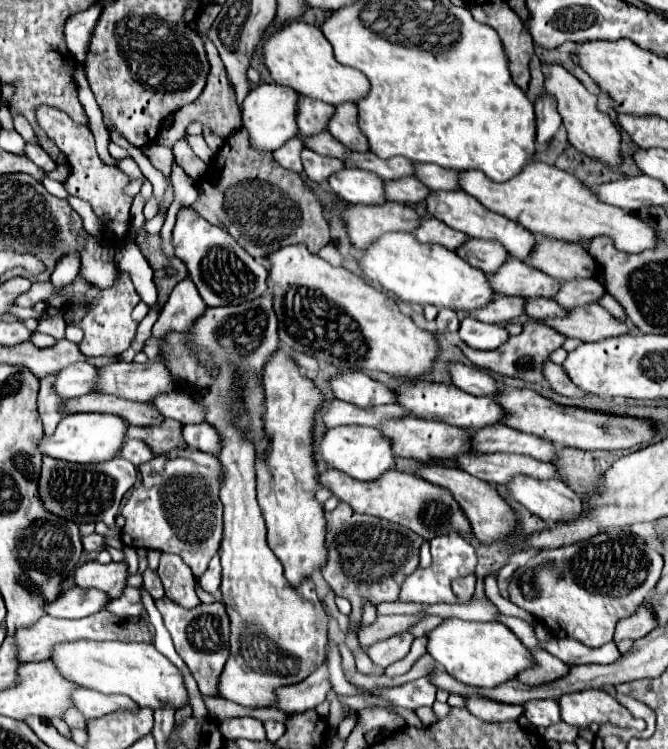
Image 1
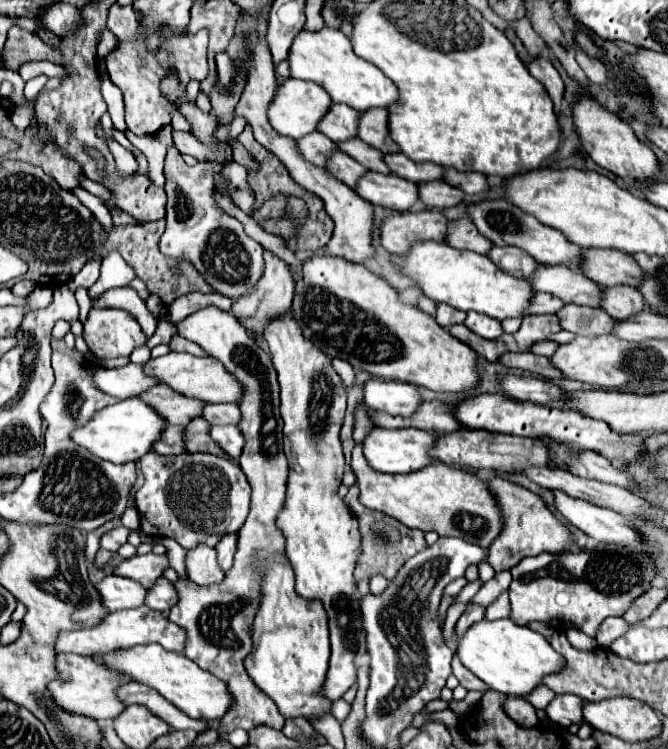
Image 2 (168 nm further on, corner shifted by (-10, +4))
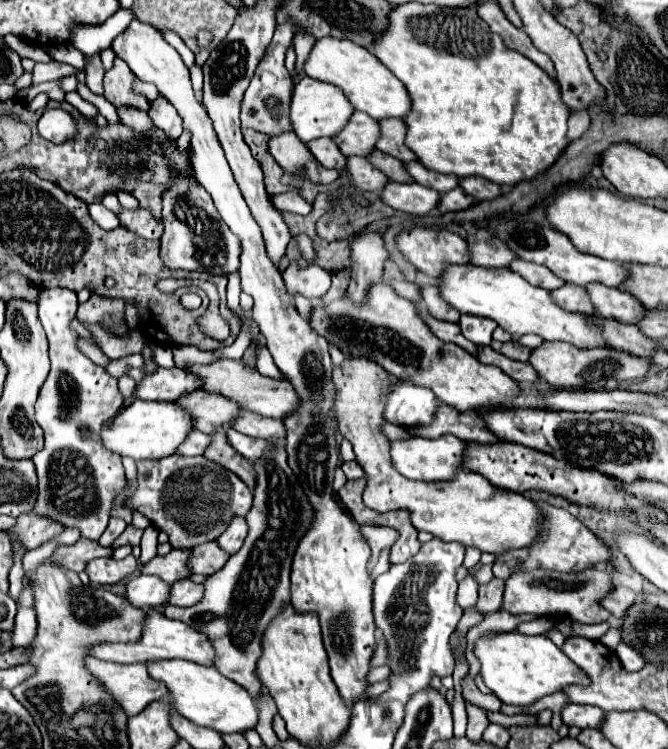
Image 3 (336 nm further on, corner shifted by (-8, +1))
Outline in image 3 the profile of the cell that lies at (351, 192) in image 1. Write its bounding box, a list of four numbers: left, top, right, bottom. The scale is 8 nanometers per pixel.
[380,181,440,215]

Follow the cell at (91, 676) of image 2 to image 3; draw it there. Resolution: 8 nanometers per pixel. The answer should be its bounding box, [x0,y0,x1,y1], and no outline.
[86,657,168,717]

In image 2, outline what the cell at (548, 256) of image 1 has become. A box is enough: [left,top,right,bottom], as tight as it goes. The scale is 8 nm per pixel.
[580,250,644,286]

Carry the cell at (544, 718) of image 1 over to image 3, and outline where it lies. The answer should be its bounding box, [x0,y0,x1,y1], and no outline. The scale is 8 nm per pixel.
[562,705,604,729]

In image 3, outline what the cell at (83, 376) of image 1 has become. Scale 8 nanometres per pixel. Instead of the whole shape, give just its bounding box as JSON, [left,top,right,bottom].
[132,367,200,401]

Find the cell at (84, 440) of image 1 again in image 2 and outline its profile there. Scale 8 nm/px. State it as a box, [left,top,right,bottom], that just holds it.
[72,398,166,464]

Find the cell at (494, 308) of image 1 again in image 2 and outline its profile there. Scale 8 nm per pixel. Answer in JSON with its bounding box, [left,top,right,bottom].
[528,292,566,314]

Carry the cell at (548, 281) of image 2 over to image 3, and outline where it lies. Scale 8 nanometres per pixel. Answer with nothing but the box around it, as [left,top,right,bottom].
[584,283,644,323]

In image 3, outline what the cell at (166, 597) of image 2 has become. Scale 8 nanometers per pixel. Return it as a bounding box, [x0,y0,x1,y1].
[166,579,204,607]

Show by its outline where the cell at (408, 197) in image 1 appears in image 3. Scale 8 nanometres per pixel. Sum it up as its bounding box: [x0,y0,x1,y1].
[438,187,476,215]

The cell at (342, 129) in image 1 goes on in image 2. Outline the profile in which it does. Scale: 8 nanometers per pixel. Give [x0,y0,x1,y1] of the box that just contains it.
[358,108,400,154]

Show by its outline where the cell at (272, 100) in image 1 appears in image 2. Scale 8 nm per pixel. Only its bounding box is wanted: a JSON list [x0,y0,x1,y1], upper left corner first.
[268,78,334,140]

